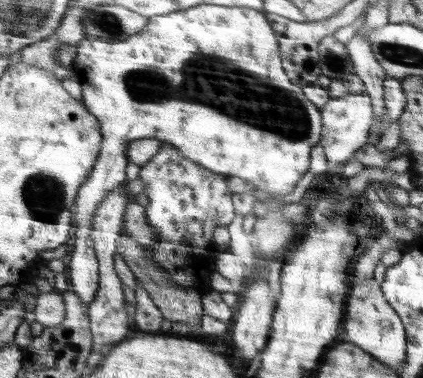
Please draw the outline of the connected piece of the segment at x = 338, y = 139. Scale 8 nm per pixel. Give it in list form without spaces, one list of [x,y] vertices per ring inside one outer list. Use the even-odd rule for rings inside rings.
[[[366,91],[360,93],[360,97],[346,97],[344,103],[348,101],[346,111],[342,111],[340,105],[342,99],[332,99],[321,108],[320,115],[322,118],[322,137],[320,137],[319,145],[323,148],[328,161],[328,169],[325,172],[329,178],[336,167],[342,166],[342,163],[349,163],[352,155],[362,148],[368,135],[370,135],[370,127],[373,124],[374,111],[372,111],[372,99]],[[342,111],[342,113],[338,113]]]

